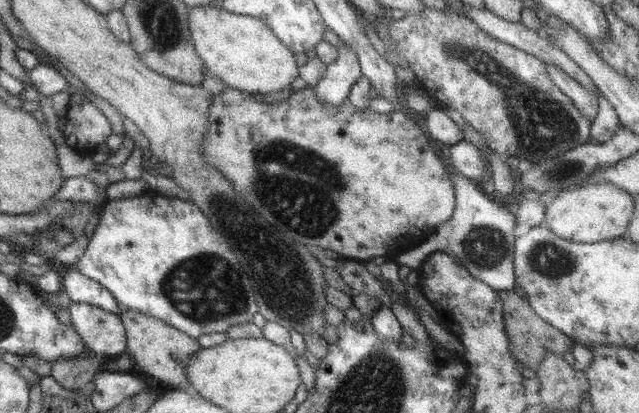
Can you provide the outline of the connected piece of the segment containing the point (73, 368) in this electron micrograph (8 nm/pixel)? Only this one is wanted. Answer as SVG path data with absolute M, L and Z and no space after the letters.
M93 353L75 357L75 359L61 359L52 363L50 377L66 390L85 387L99 373L101 358Z

